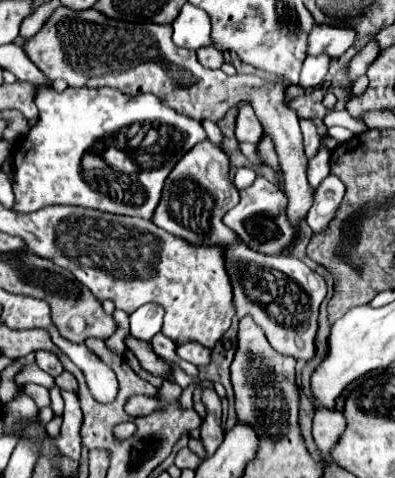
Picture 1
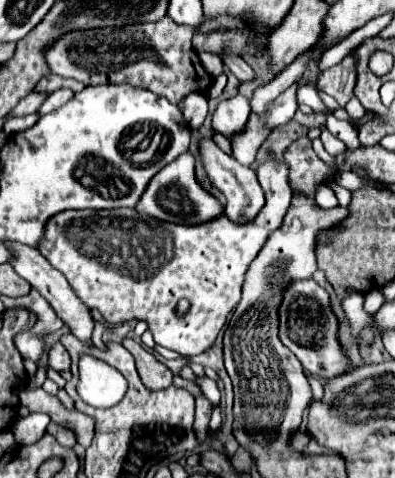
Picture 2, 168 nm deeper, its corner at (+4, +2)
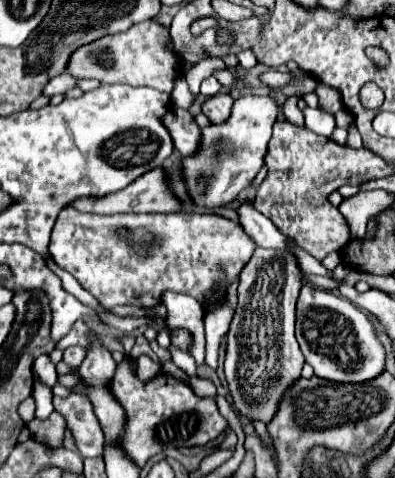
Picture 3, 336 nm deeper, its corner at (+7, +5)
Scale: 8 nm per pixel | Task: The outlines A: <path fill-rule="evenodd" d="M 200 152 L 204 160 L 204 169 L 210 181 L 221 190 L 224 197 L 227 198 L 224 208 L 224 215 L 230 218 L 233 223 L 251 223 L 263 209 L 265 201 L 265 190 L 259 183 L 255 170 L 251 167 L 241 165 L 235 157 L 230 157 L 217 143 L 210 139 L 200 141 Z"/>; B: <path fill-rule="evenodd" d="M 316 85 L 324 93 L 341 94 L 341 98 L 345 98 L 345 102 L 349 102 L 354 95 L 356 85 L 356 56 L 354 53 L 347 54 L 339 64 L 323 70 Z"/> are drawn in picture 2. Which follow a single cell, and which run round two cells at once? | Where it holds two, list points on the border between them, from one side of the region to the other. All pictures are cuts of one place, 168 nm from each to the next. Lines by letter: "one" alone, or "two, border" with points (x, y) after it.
A: one
B: one

